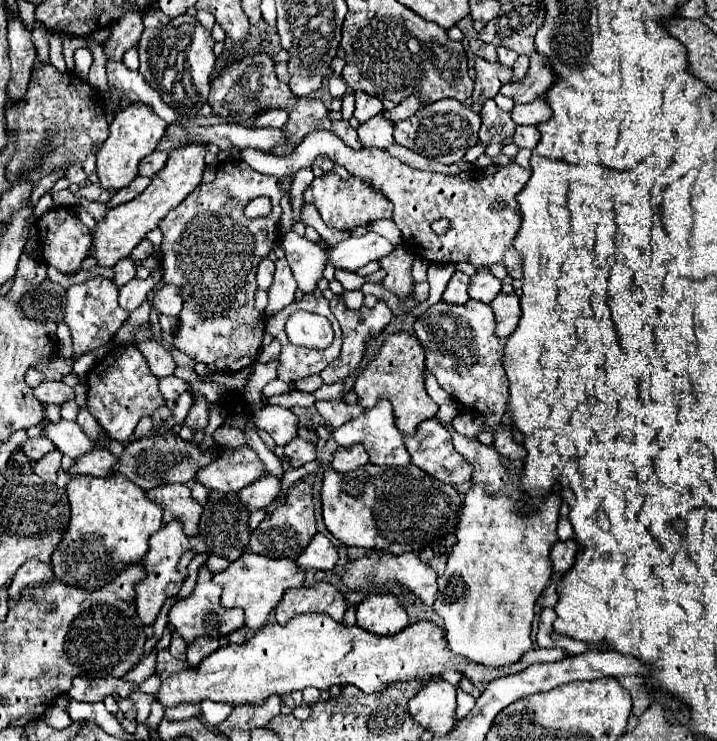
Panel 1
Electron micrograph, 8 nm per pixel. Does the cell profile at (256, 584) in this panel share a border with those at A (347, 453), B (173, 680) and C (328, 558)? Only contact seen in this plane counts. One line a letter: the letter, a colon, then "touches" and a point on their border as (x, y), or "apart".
A: apart
B: touches (262, 626)
C: touches (297, 565)

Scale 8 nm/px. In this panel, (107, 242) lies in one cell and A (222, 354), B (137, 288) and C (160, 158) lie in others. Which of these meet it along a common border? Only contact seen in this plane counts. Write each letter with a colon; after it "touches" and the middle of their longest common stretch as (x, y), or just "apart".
A: touches (177, 205)
B: apart
C: touches (163, 167)

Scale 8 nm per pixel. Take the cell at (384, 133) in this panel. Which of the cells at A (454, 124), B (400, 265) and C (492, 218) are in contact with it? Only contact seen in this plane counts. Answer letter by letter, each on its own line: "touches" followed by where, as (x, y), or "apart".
A: touches (393, 133)
B: apart
C: touches (375, 147)

